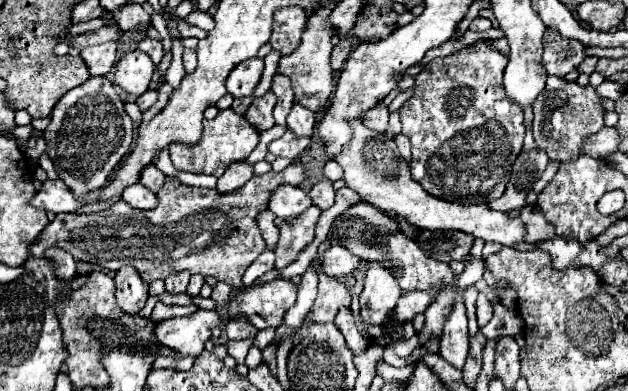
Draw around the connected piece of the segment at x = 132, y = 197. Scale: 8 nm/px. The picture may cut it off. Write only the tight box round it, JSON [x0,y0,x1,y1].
[122,182,158,210]

